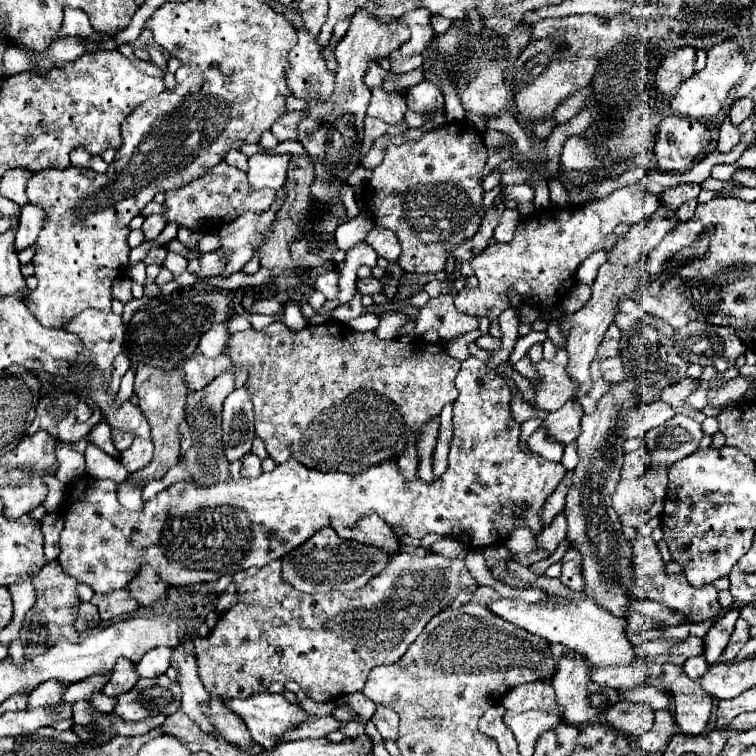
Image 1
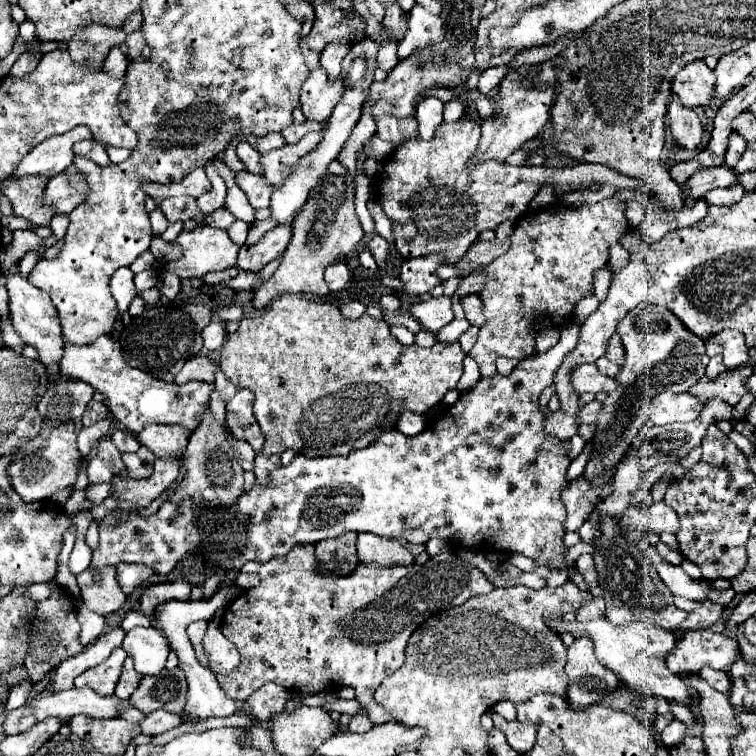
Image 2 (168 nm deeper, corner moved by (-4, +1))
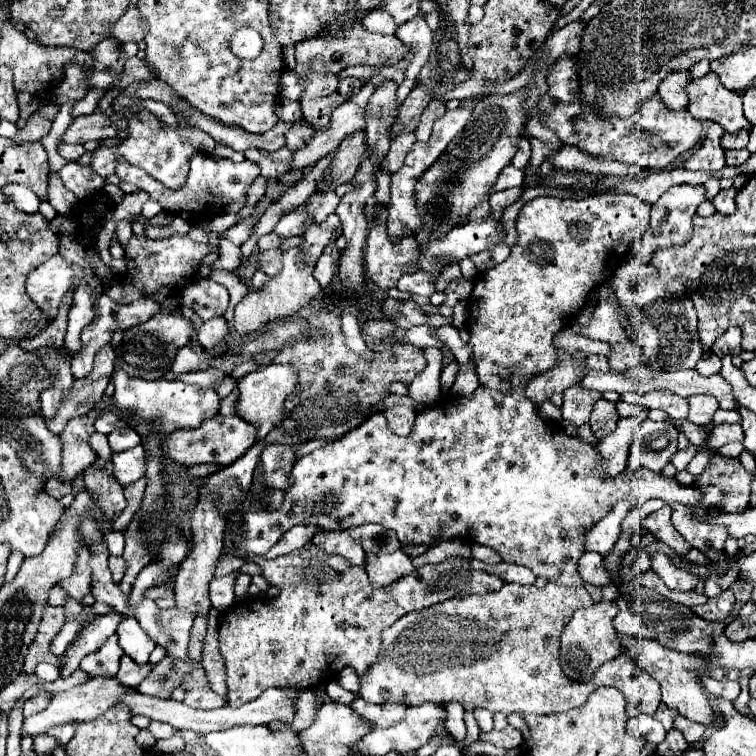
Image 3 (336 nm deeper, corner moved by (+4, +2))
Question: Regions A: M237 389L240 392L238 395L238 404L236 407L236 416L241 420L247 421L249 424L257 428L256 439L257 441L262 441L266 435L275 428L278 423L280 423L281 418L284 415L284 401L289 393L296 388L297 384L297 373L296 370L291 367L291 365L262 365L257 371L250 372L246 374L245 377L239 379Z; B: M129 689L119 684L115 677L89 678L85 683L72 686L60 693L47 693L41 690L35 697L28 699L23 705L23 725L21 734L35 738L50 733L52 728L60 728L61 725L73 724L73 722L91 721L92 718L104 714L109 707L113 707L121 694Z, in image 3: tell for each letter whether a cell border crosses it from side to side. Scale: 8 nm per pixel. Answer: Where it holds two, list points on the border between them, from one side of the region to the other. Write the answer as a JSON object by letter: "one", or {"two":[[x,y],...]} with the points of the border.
{"A":"one","B":{"two":[[52,694],[42,710],[23,718]]}}

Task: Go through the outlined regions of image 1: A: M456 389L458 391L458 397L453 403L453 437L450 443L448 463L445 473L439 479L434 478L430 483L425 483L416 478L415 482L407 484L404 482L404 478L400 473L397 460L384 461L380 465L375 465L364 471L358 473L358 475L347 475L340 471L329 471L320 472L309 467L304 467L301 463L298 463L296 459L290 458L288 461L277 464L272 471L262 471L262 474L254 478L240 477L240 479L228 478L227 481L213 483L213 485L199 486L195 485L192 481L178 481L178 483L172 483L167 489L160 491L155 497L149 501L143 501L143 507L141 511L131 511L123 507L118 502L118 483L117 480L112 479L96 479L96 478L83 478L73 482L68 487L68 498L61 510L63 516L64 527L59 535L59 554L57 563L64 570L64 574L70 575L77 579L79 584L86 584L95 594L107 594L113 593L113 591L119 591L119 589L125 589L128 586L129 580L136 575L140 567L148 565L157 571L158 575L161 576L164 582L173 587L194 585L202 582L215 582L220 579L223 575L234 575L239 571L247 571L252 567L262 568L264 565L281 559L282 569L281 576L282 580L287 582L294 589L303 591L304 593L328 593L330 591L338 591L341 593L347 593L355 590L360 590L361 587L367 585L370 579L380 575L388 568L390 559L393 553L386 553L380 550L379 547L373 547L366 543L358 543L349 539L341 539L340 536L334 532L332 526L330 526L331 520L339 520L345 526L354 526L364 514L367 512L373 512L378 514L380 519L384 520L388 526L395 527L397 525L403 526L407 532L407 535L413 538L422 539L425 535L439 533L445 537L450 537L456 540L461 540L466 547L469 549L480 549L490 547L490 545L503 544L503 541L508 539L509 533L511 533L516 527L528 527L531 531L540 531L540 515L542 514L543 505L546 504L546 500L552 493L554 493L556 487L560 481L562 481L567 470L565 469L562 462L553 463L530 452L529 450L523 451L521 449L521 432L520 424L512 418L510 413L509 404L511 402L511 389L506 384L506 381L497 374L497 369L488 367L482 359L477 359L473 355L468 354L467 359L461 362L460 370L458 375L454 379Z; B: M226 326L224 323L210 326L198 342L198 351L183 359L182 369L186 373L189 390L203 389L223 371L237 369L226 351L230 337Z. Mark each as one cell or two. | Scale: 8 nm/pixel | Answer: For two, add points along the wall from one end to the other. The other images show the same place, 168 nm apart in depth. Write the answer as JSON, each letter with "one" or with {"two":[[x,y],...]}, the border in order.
{"A":{"two":[[329,526],[322,526],[303,543],[295,546],[280,558]]},"B":{"two":[[198,351],[209,357],[214,357],[225,351]]}}

